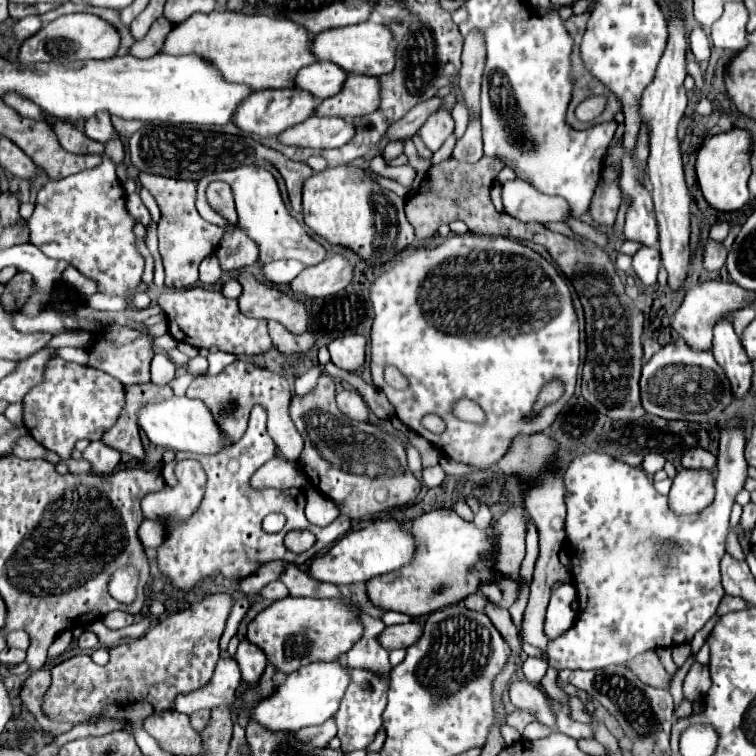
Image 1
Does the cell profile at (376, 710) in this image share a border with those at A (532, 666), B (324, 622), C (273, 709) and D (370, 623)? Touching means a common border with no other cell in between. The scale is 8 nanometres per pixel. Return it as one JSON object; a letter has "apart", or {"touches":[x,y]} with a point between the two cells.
{"A":"apart","B":"apart","C":{"touches":[344,692]},"D":{"touches":[369,671]}}

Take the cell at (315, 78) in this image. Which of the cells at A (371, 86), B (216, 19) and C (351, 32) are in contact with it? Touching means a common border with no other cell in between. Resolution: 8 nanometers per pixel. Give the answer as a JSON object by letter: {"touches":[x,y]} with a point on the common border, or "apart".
{"A":{"touches":[339,90]},"B":{"touches":[300,69]},"C":{"touches":[335,64]}}

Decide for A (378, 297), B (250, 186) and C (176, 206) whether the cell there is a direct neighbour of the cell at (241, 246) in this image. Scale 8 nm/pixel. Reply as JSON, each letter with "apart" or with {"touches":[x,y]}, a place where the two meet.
{"A":"apart","B":{"touches":[251,239]},"C":{"touches":[219,241]}}

